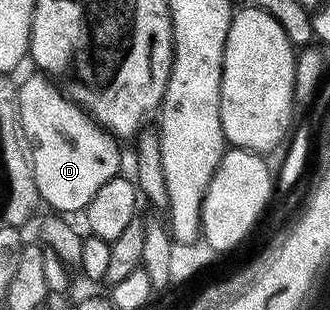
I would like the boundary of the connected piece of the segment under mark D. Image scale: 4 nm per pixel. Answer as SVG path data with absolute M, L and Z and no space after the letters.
M32 73L32 78L18 83L19 87L19 124L26 141L29 143L29 157L37 192L44 203L51 205L52 211L63 216L72 216L86 211L89 200L97 196L97 191L109 180L120 177L119 146L115 135L107 133L90 114L72 102L52 79L42 73Z

